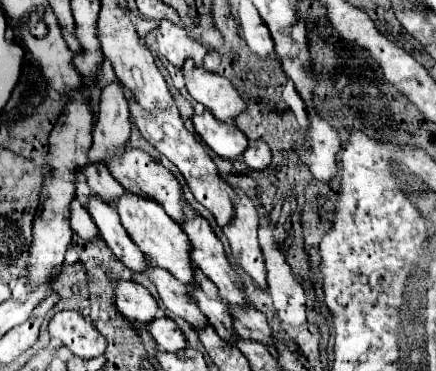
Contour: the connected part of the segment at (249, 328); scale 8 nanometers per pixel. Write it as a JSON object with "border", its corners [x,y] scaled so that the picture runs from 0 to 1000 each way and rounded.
{"border":[[[528,822],[528,838],[532,838],[532,854],[537,854],[537,887],[560,908],[560,914],[578,914],[587,925],[601,925],[610,930],[615,941],[628,935],[624,925],[624,887],[610,865],[610,849],[596,844],[592,833],[578,833],[578,827],[532,827]]]}

